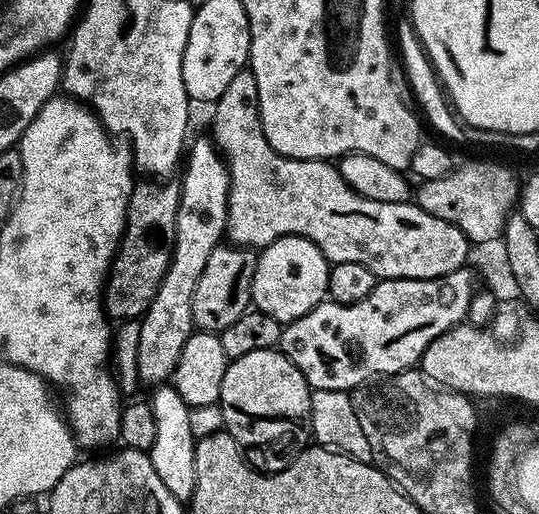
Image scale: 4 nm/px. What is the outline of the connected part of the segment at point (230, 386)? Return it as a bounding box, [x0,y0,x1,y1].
[218,349,311,474]

